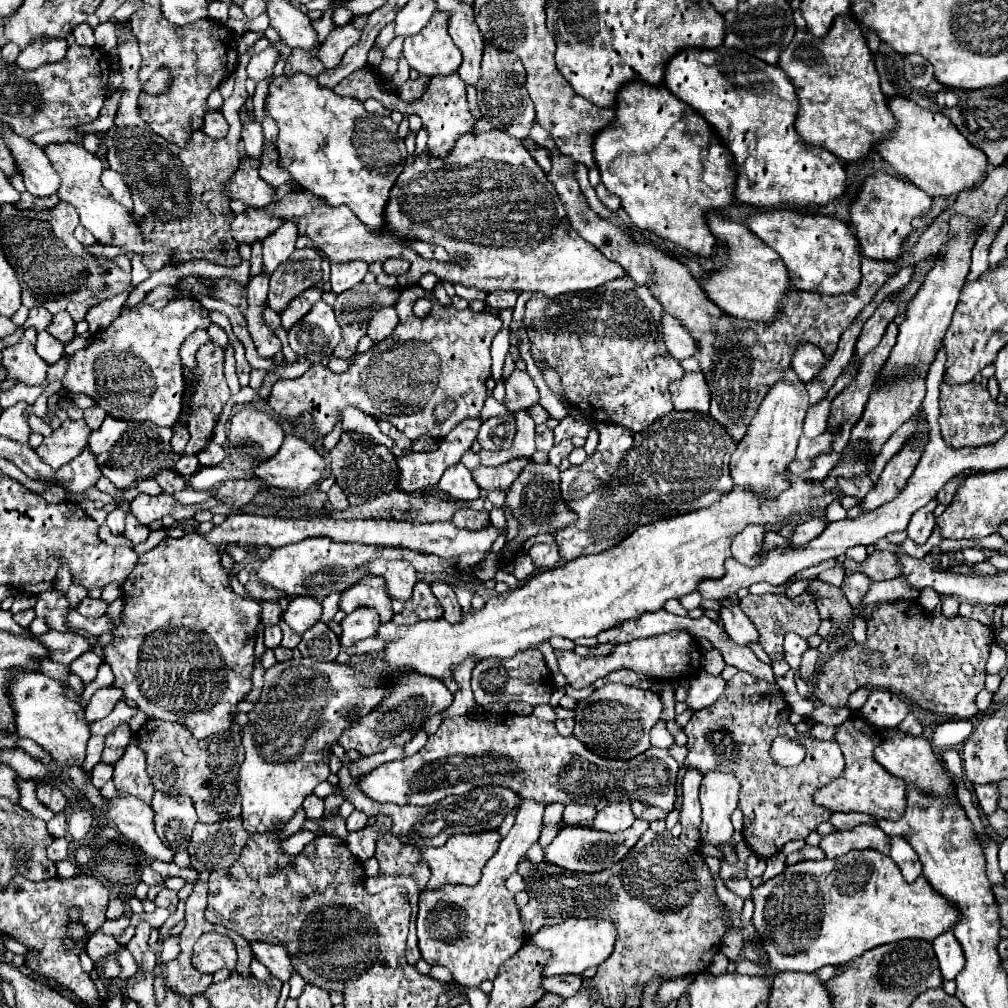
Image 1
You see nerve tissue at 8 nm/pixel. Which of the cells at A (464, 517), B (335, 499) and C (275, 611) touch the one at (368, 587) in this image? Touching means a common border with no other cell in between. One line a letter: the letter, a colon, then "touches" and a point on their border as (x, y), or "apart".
A: apart
B: apart
C: apart

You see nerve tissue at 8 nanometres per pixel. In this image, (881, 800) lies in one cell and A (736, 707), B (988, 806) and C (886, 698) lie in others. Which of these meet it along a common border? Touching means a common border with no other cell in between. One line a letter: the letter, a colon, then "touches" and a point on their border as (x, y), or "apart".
A: touches (831, 780)
B: apart
C: touches (868, 721)

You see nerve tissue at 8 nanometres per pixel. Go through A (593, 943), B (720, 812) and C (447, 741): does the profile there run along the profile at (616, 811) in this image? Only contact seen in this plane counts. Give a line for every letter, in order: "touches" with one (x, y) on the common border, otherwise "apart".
A: apart
B: apart
C: touches (620, 800)

